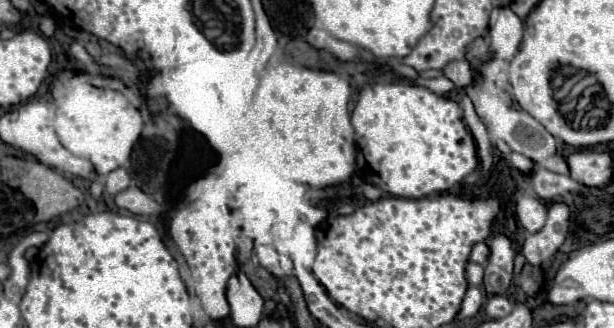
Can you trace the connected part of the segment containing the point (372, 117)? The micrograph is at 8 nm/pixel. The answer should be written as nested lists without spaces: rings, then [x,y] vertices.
[[[369,84],[361,90],[359,98],[357,98],[357,104],[355,104],[355,110],[351,112],[351,124],[355,128],[355,140],[357,140],[357,148],[365,152],[365,160],[367,164],[379,174],[381,178],[381,190],[387,192],[387,194],[393,194],[393,196],[401,196],[401,198],[425,198],[425,196],[431,196],[431,194],[441,194],[441,192],[451,192],[455,184],[459,184],[469,172],[475,170],[477,166],[477,150],[475,150],[475,142],[473,142],[473,134],[469,132],[465,120],[463,120],[463,110],[461,106],[451,100],[451,98],[445,98],[445,96],[439,96],[439,94],[433,94],[431,90],[427,90],[425,86],[407,86],[407,84]]]

